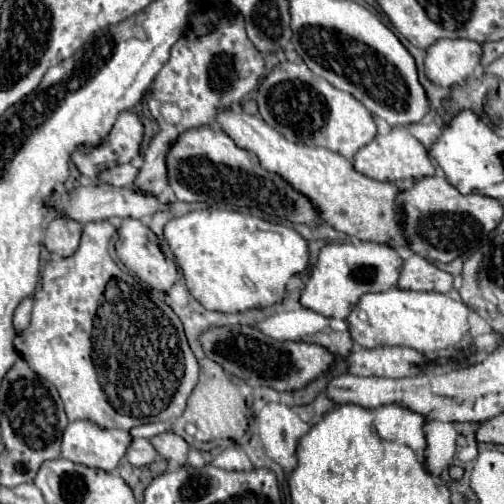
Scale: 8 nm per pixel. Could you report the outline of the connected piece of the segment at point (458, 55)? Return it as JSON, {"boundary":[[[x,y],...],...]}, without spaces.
{"boundary":[[[439,40],[427,48],[425,74],[441,84],[453,86],[467,80],[483,58],[483,46],[475,40]]]}

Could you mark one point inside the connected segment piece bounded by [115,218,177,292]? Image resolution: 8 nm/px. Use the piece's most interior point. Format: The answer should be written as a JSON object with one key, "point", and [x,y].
{"point":[136,250]}

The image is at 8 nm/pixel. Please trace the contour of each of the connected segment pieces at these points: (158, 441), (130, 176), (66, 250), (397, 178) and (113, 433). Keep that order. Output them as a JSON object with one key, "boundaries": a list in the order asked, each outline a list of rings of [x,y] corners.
{"boundaries":[[[[163,432],[159,436],[153,436],[151,438],[151,444],[153,448],[173,466],[187,466],[187,454],[189,454],[189,444],[173,434],[173,432]]],[[[121,164],[121,166],[115,166],[115,168],[109,168],[105,172],[101,172],[99,180],[101,182],[107,182],[107,184],[113,184],[113,186],[131,186],[137,178],[139,170],[131,164]]],[[[59,214],[45,230],[45,248],[57,256],[71,256],[81,240],[81,224]]],[[[375,116],[375,124],[377,124],[375,138],[367,146],[363,146],[353,160],[353,166],[361,174],[379,182],[399,182],[399,184],[435,174],[435,164],[429,156],[429,150],[415,136],[411,136],[405,126],[391,126],[379,116]]],[[[75,420],[63,432],[61,456],[89,468],[115,470],[129,446],[129,432],[101,428],[91,420]]]]}

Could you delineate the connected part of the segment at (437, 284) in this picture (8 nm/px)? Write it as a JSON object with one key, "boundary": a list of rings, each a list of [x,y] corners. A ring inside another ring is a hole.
{"boundary":[[[413,254],[405,260],[397,286],[405,290],[433,290],[447,294],[453,290],[453,276],[449,272],[443,272],[423,256]]]}

